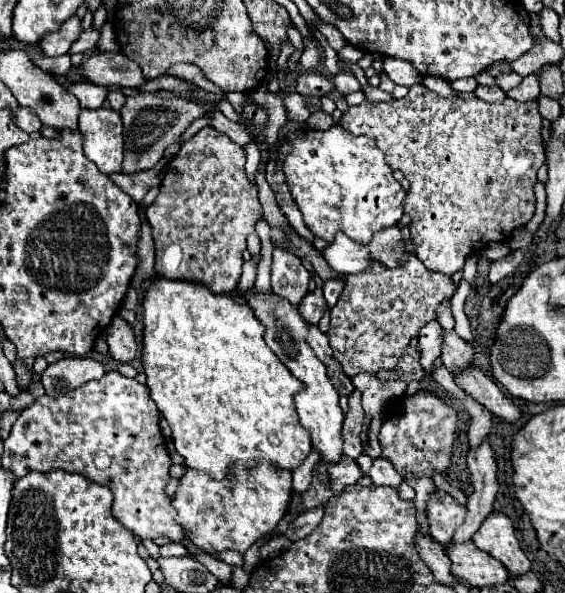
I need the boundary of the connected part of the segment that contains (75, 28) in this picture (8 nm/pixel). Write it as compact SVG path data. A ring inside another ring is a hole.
M70 16L66 22L56 32L50 32L42 38L40 48L46 56L62 56L68 54L72 42L80 36L82 30L82 20L78 16Z

